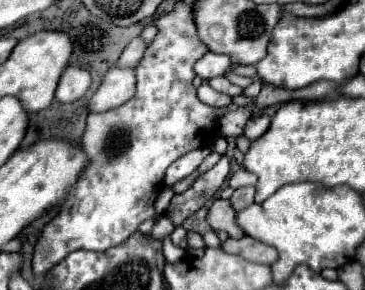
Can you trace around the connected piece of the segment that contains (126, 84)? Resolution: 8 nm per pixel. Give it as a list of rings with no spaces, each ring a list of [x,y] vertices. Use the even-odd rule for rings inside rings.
[[[114,65],[106,75],[94,97],[90,99],[90,111],[102,113],[106,109],[114,109],[136,93],[136,75],[130,67]]]

